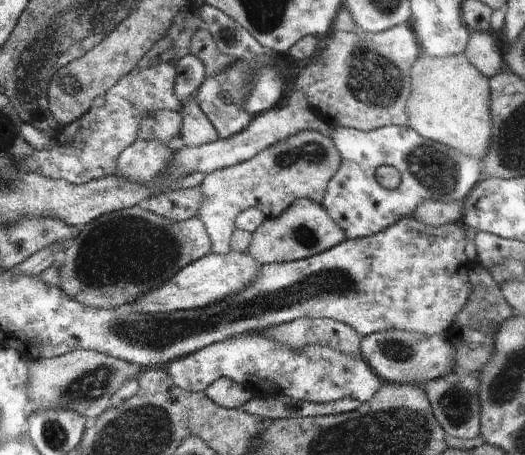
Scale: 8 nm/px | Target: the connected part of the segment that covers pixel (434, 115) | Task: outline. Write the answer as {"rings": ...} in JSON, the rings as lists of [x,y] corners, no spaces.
{"rings":[[[422,51],[410,69],[410,78],[411,91],[405,106],[407,125],[421,137],[482,161],[492,133],[489,78],[470,64],[464,52],[430,57]]]}

